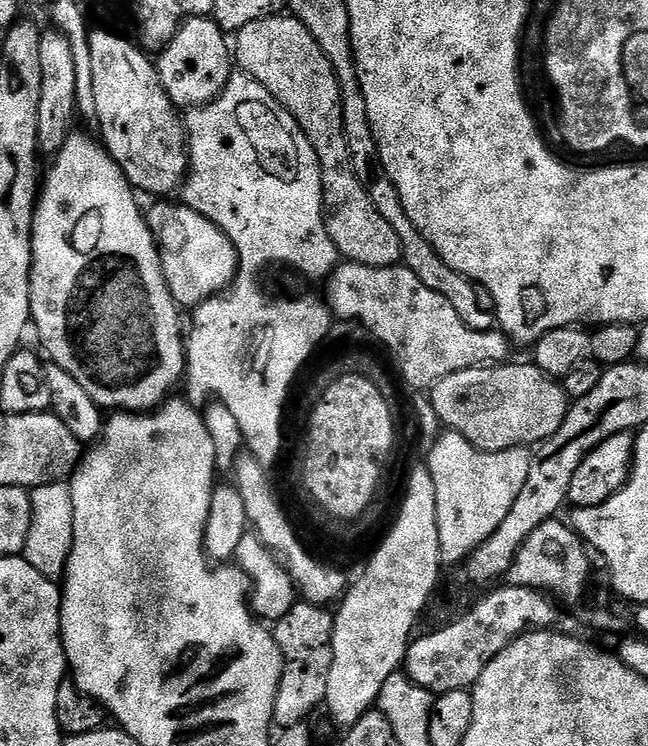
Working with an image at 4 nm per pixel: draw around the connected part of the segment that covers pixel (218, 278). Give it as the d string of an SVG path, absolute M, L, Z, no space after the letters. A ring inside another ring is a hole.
M156 202L152 209L147 209L148 229L152 231L153 236L158 238L160 265L164 271L166 286L170 290L170 294L176 299L176 303L181 309L194 310L199 304L206 303L213 296L219 296L231 289L238 275L240 257L236 255L236 247L232 244L232 239L225 232L220 231L215 222L207 220L192 208L180 204L176 206L164 203L168 202Z

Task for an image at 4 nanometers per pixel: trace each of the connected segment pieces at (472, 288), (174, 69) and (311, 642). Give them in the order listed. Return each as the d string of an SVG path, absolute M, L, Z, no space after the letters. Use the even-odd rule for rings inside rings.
M386 178L379 179L367 181L368 196L372 199L372 205L376 207L378 214L382 214L382 218L386 218L386 222L390 222L394 234L398 234L403 263L414 274L418 274L418 278L426 286L430 286L430 290L442 294L442 298L446 298L446 302L450 302L450 306L454 306L454 310L458 310L458 314L462 318L462 322L466 322L466 326L470 326L475 332L493 331L493 313L487 307L484 309L480 305L480 300L476 297L477 285L462 274L450 270L450 266L446 266L446 262L442 262L442 258L433 250L430 242L426 242L426 238L422 238L422 234L416 229L414 222L410 222L410 218L398 198L398 190L395 186Z
M215 19L186 20L164 51L159 53L158 71L168 97L181 109L188 110L193 106L211 104L222 95L234 71L234 56L230 51L229 37Z
M298 602L280 620L272 633L285 656L275 698L274 720L281 728L299 723L313 706L320 706L326 694L326 682L333 656L334 616L321 605Z

